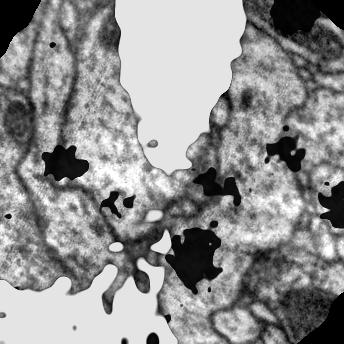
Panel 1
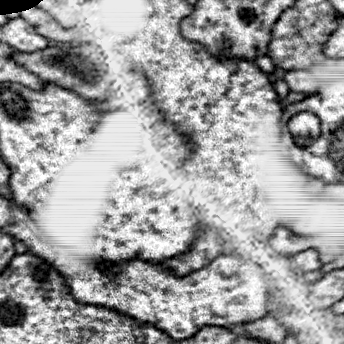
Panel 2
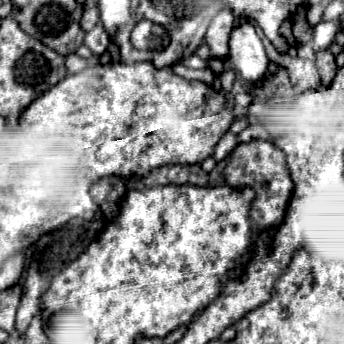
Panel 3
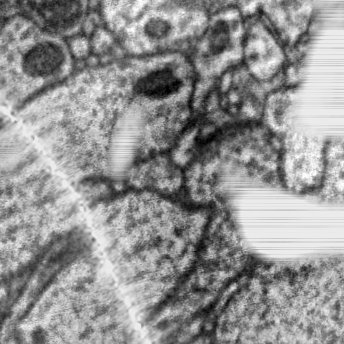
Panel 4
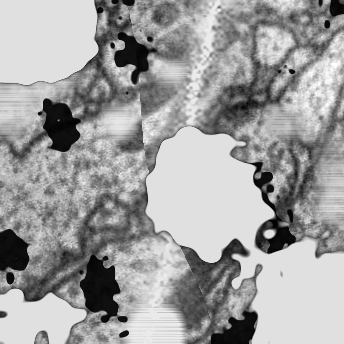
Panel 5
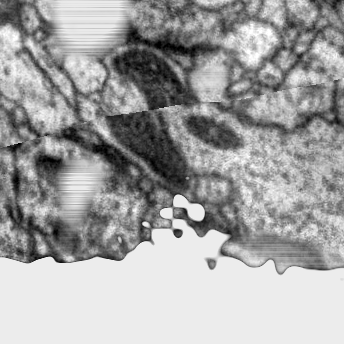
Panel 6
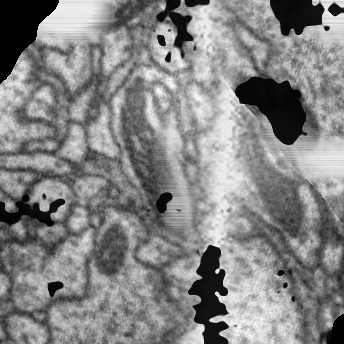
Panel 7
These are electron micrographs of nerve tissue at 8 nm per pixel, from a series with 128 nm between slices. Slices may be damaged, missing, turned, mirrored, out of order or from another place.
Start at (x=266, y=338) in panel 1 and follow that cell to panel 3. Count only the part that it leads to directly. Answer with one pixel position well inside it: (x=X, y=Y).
(x=217, y=39)

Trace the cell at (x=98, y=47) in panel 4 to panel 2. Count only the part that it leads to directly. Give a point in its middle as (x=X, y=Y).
(x=302, y=82)

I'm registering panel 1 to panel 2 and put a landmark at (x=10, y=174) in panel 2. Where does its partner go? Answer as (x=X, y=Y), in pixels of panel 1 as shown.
(x=71, y=38)

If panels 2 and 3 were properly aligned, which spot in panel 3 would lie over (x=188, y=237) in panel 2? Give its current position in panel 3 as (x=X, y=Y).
(x=247, y=171)

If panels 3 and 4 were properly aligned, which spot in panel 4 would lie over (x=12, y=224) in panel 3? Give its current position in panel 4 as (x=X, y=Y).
(x=2, y=237)

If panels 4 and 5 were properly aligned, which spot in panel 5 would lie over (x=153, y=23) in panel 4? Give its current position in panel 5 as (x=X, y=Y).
(x=153, y=27)

